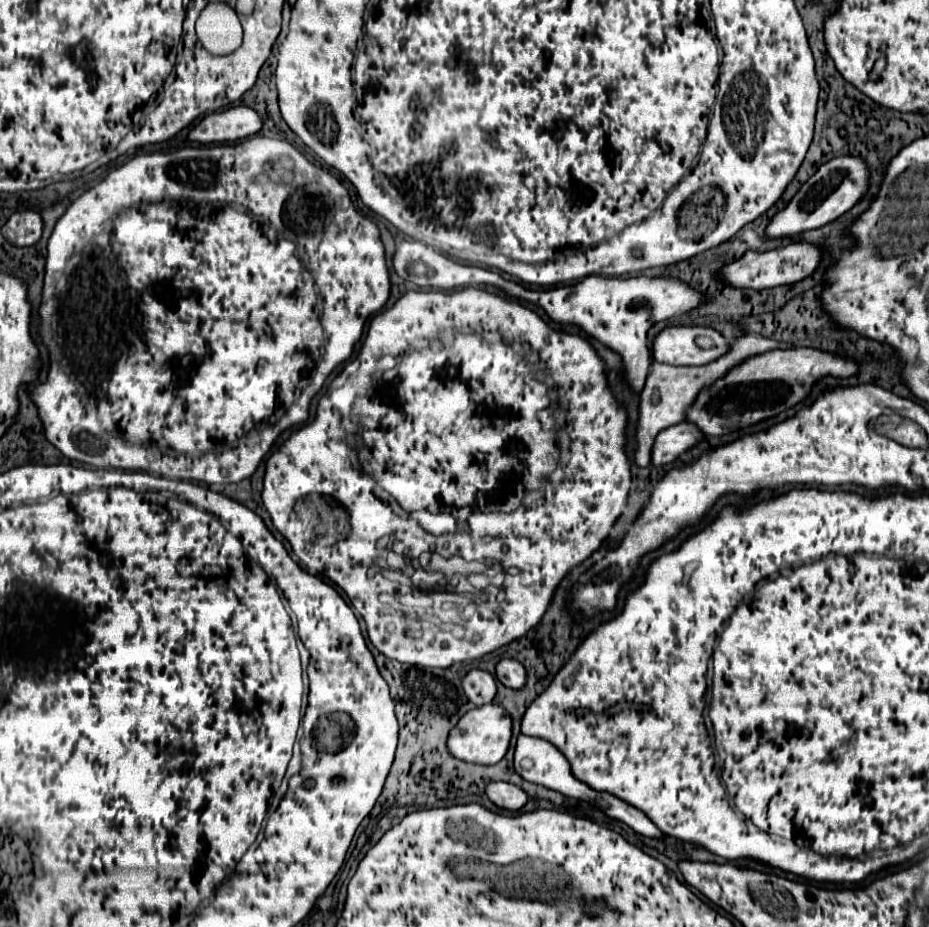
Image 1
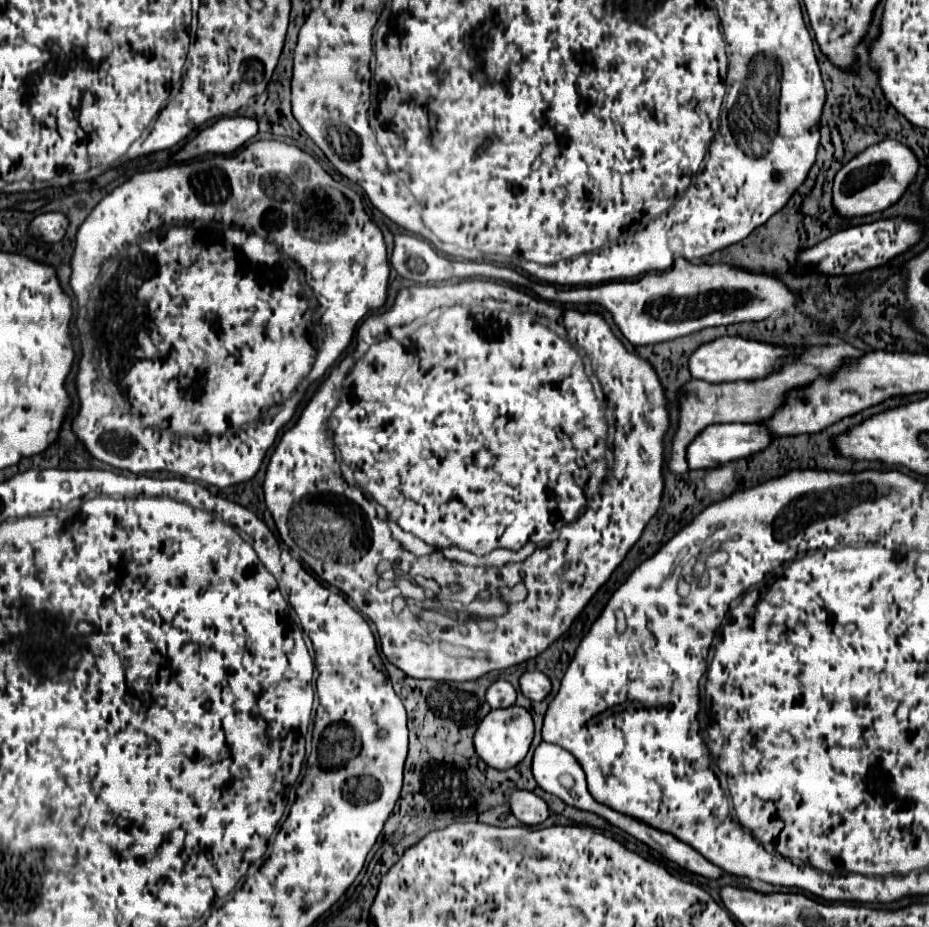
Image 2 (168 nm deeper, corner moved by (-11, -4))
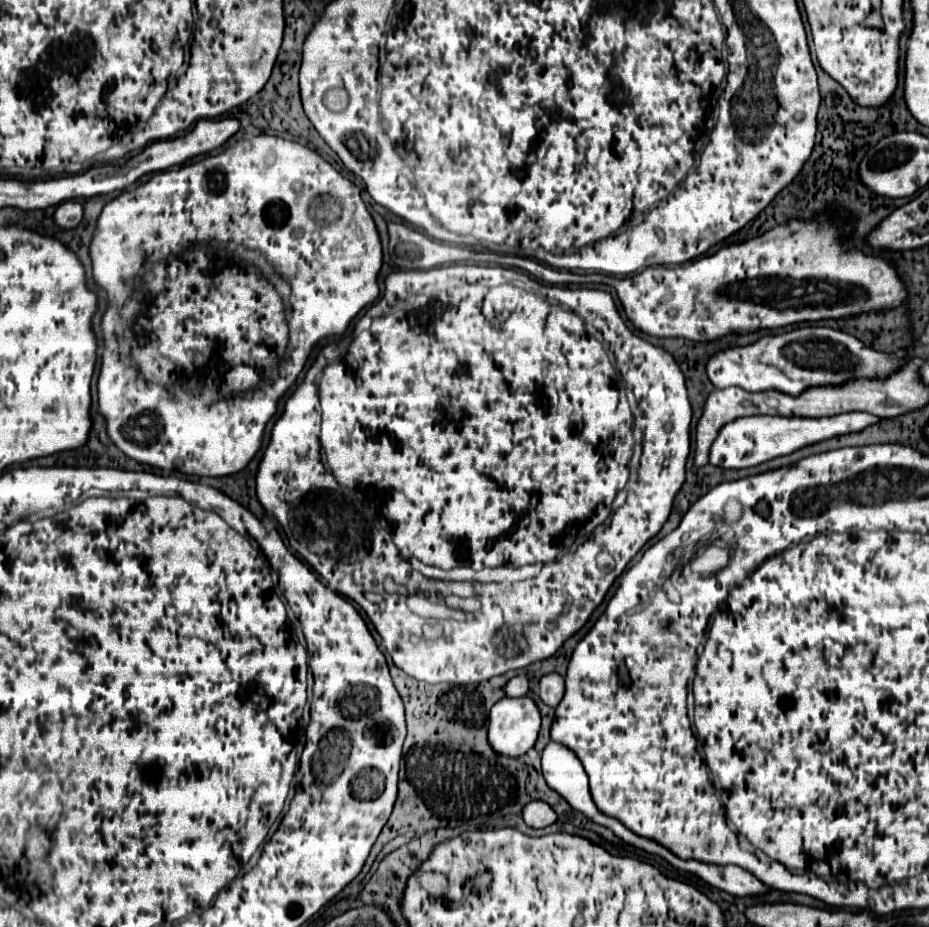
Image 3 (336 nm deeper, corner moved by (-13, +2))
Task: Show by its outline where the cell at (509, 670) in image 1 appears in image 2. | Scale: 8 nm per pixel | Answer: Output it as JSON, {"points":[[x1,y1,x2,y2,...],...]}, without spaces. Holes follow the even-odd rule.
{"points":[[535,670,535,672,523,672,521,678,519,678,519,686,521,686,521,692,529,698,529,700,543,700,549,692,551,692,551,682,549,678]]}

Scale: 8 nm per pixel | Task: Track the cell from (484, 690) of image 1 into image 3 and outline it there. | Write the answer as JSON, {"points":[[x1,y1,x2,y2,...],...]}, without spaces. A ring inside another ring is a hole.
{"points":[[523,672,523,674,515,676,515,678,511,678,507,682,507,686,505,686,505,692,509,696,525,696,529,692,529,676]]}

